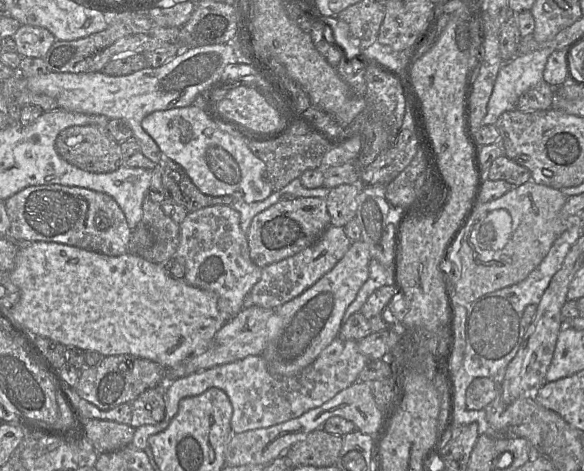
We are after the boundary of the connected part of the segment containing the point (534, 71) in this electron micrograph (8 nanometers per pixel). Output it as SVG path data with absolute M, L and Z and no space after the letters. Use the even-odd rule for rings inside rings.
M543 48L503 63L487 104L483 125L495 125L501 114L516 109L520 96L543 80L547 59L553 51Z

